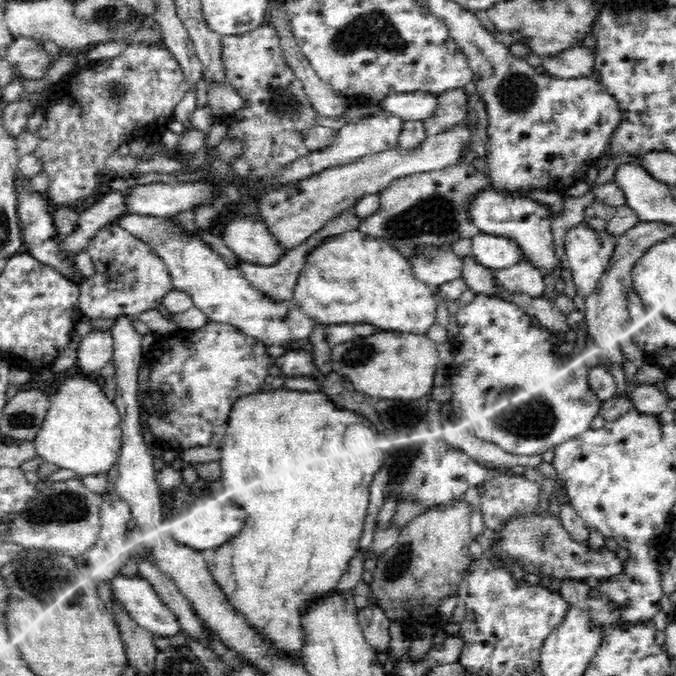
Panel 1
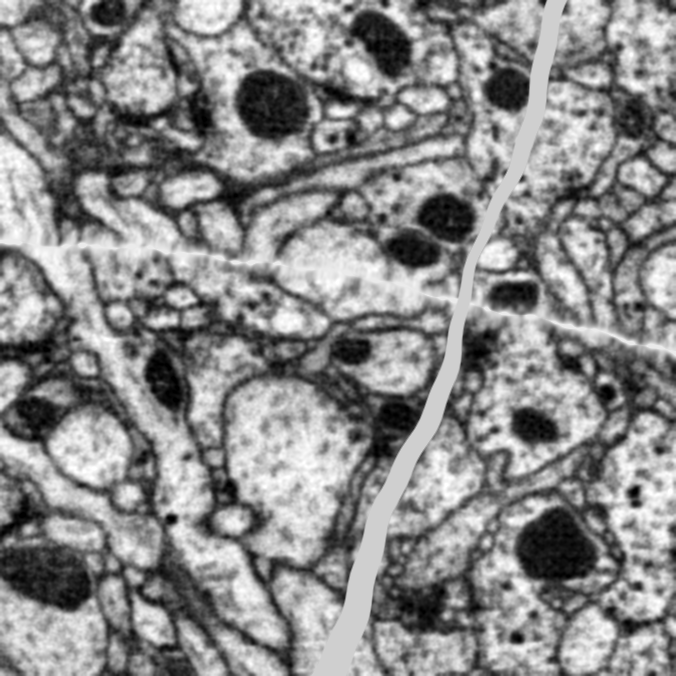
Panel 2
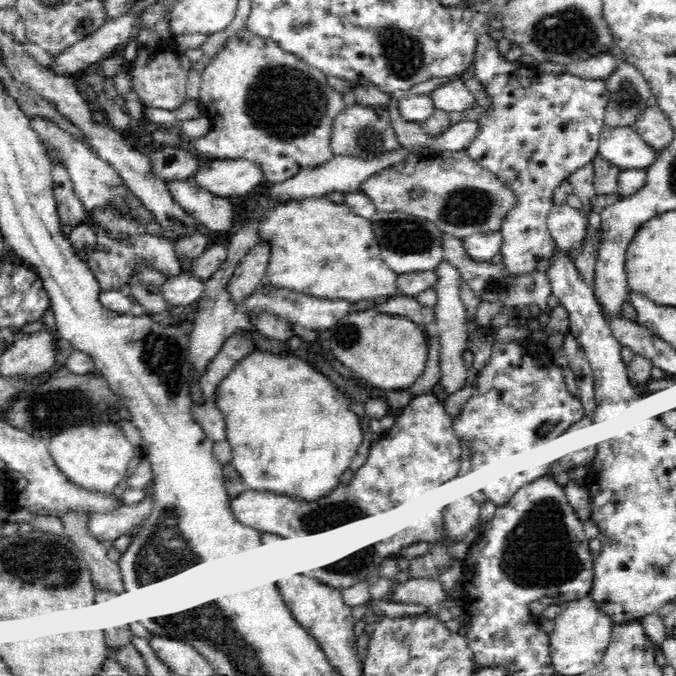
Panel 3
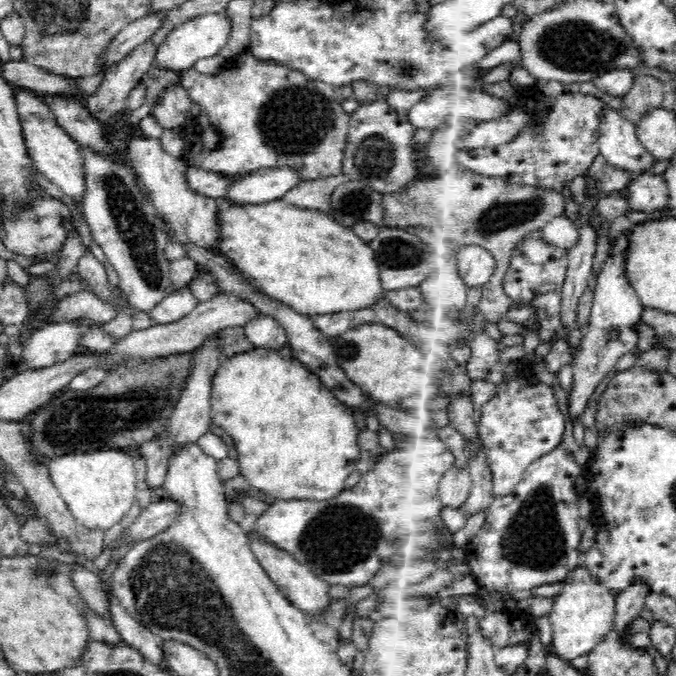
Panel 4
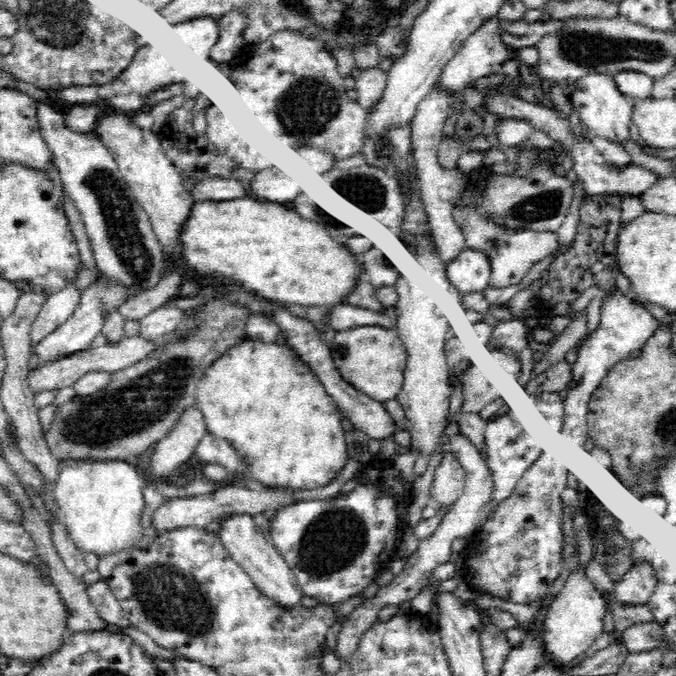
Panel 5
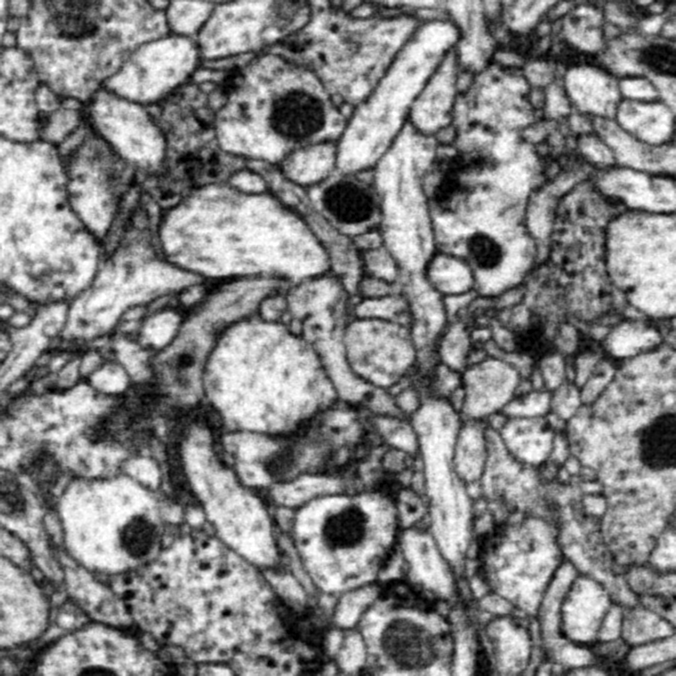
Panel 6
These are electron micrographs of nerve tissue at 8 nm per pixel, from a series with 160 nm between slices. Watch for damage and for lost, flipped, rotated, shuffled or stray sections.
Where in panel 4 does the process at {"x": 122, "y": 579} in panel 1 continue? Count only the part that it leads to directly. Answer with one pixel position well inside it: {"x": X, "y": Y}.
{"x": 187, "y": 664}

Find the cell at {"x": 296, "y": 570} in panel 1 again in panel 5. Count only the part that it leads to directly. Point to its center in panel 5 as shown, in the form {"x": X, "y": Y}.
{"x": 279, "y": 420}

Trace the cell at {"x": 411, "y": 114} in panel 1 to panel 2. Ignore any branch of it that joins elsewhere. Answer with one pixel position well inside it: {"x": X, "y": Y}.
{"x": 422, "y": 100}

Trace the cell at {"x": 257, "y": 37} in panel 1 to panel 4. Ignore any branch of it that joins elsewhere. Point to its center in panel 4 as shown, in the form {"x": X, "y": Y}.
{"x": 267, "y": 116}

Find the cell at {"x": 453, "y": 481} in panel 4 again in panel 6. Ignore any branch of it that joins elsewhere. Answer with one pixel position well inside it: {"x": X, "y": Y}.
{"x": 469, "y": 459}

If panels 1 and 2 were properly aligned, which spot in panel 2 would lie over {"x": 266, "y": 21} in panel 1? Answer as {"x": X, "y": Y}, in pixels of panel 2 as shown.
{"x": 254, "y": 14}

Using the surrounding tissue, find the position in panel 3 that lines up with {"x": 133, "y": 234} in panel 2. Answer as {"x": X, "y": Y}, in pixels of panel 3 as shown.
{"x": 144, "y": 228}

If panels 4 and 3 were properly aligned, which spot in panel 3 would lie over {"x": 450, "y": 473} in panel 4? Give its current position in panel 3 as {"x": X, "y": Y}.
{"x": 447, "y": 469}

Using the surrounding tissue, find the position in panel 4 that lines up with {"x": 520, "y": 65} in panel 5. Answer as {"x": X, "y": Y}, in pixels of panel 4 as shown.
{"x": 513, "y": 68}

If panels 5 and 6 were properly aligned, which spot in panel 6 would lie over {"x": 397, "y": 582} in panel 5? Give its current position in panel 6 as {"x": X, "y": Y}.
{"x": 407, "y": 572}

